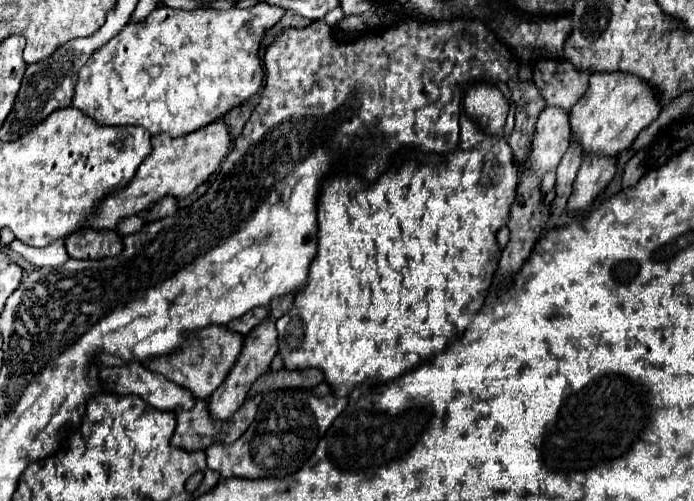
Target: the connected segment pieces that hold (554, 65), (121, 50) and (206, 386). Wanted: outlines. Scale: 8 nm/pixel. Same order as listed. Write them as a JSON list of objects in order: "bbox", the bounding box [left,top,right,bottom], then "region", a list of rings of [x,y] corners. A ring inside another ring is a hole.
[{"bbox":[533,60,589,110],"region":[[[539,60],[533,70],[533,82],[547,106],[569,110],[585,94],[589,76],[577,72],[567,60]]]},{"bbox":[73,2,283,138],"region":[[[259,2],[247,10],[178,10],[161,6],[143,22],[127,24],[117,36],[93,52],[89,64],[81,68],[73,106],[93,118],[97,124],[133,124],[145,128],[151,136],[165,132],[177,138],[203,128],[207,122],[227,114],[233,106],[245,102],[259,90],[263,82],[259,44],[263,32],[279,22],[283,14],[283,8],[269,6],[265,2]]]},{"bbox":[147,324,245,400],"region":[[[211,324],[209,328],[205,328],[205,332],[201,332],[201,336],[197,336],[197,340],[193,340],[193,344],[189,344],[189,348],[185,348],[185,352],[175,352],[173,356],[165,356],[165,358],[161,356],[159,360],[149,360],[147,368],[157,374],[163,374],[165,378],[173,380],[175,384],[187,388],[195,398],[205,400],[227,378],[229,370],[233,368],[233,364],[237,362],[241,350],[243,350],[243,342],[245,342],[245,338],[239,332],[233,332],[225,326]]]}]

